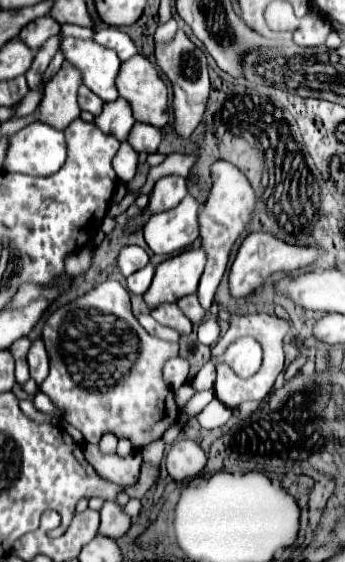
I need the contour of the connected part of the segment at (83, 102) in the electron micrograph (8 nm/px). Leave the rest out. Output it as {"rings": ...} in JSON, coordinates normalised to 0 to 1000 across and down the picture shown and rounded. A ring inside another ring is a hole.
{"rings":[[[235,153],[235,160],[229,160],[229,189],[235,189],[235,196],[258,196],[270,206],[287,206],[293,196],[299,196],[299,185],[304,181],[281,167],[252,160],[252,153]]]}

